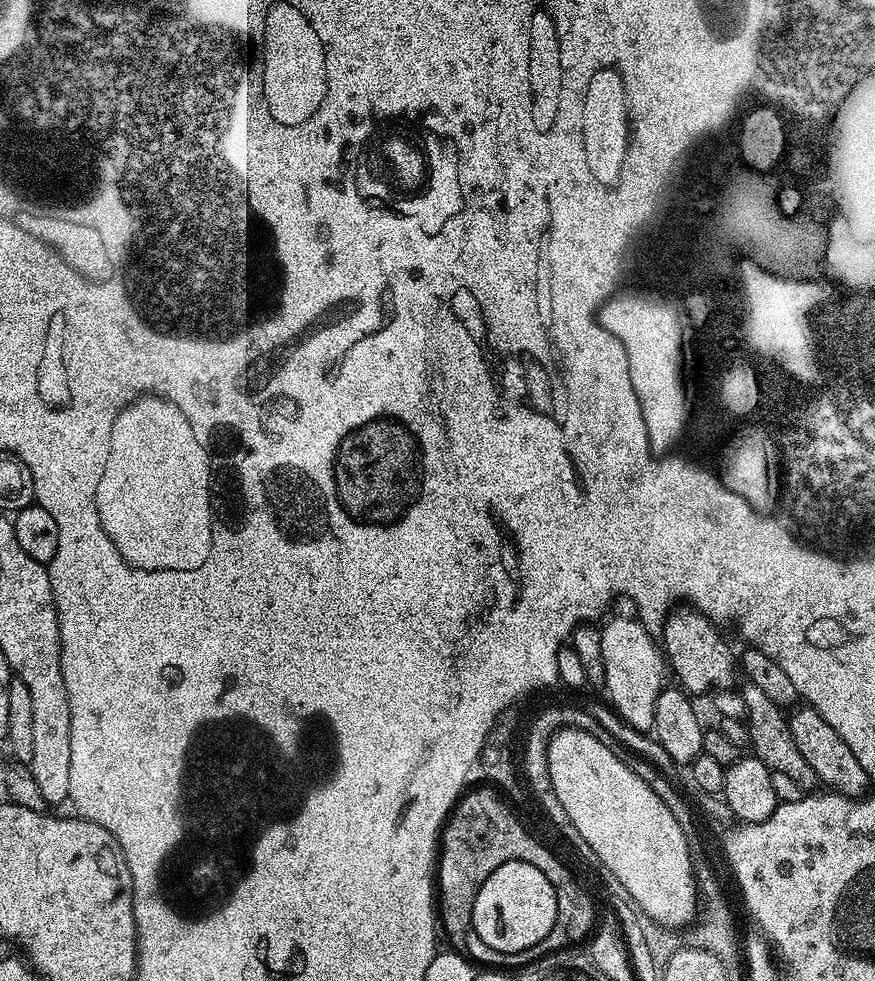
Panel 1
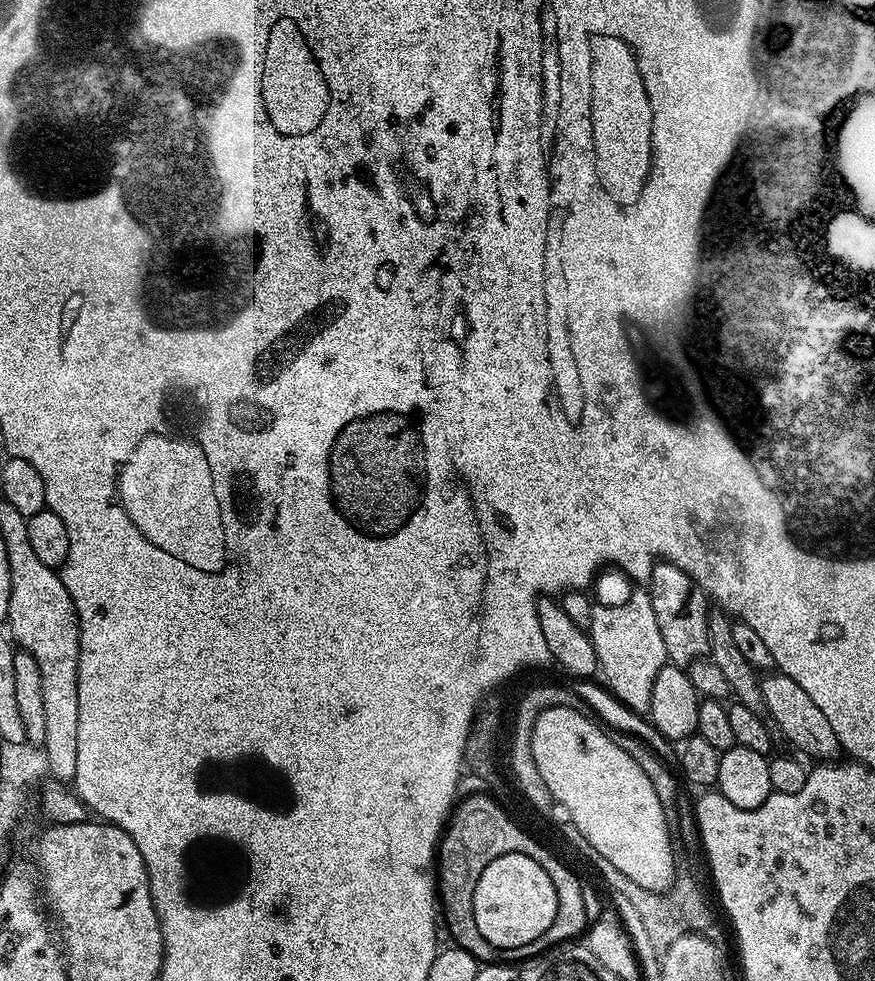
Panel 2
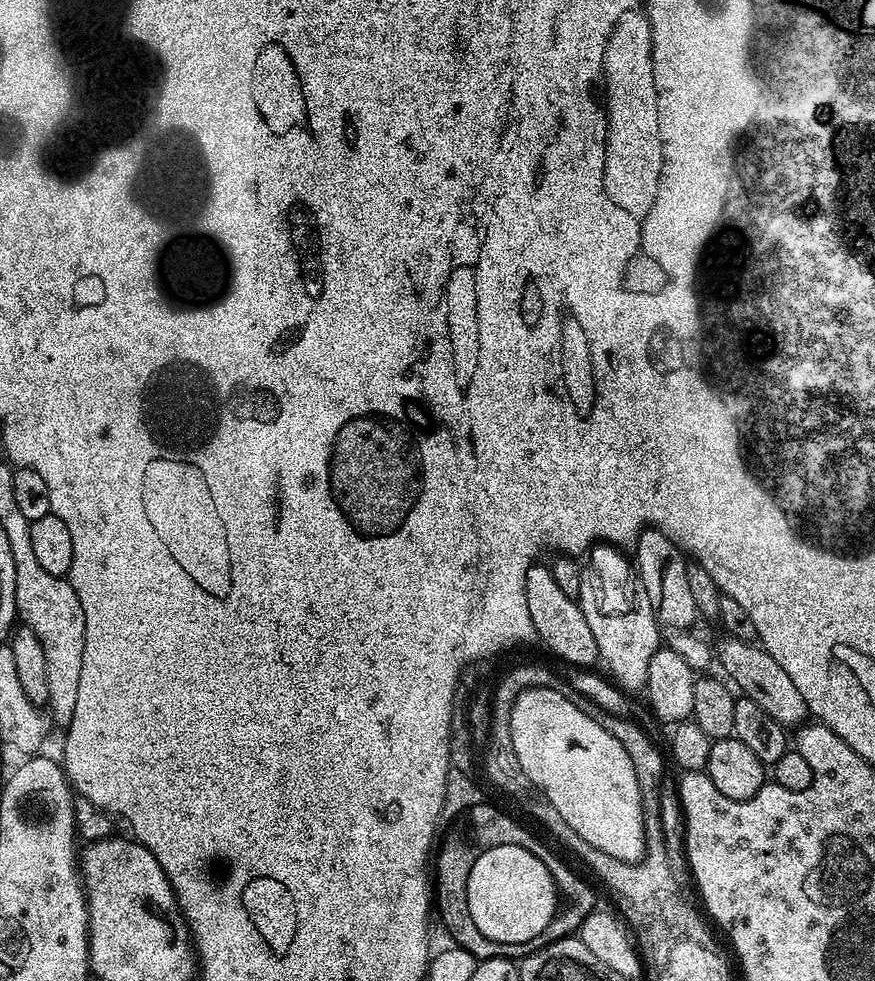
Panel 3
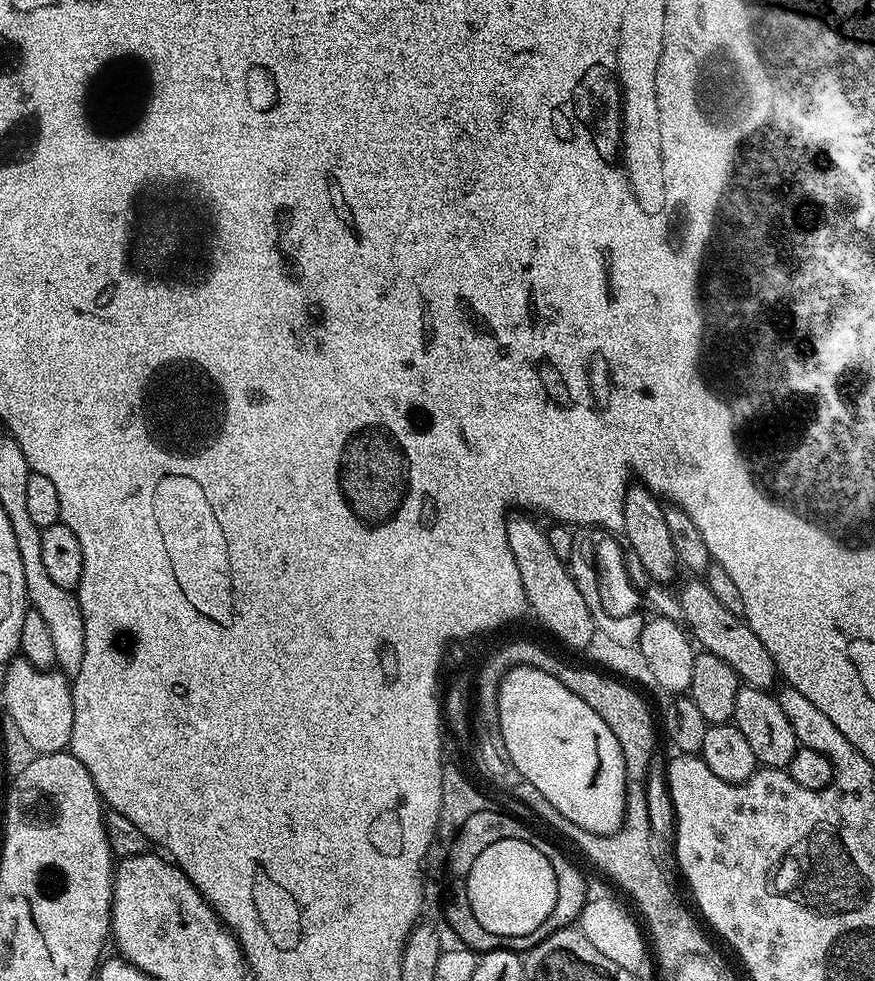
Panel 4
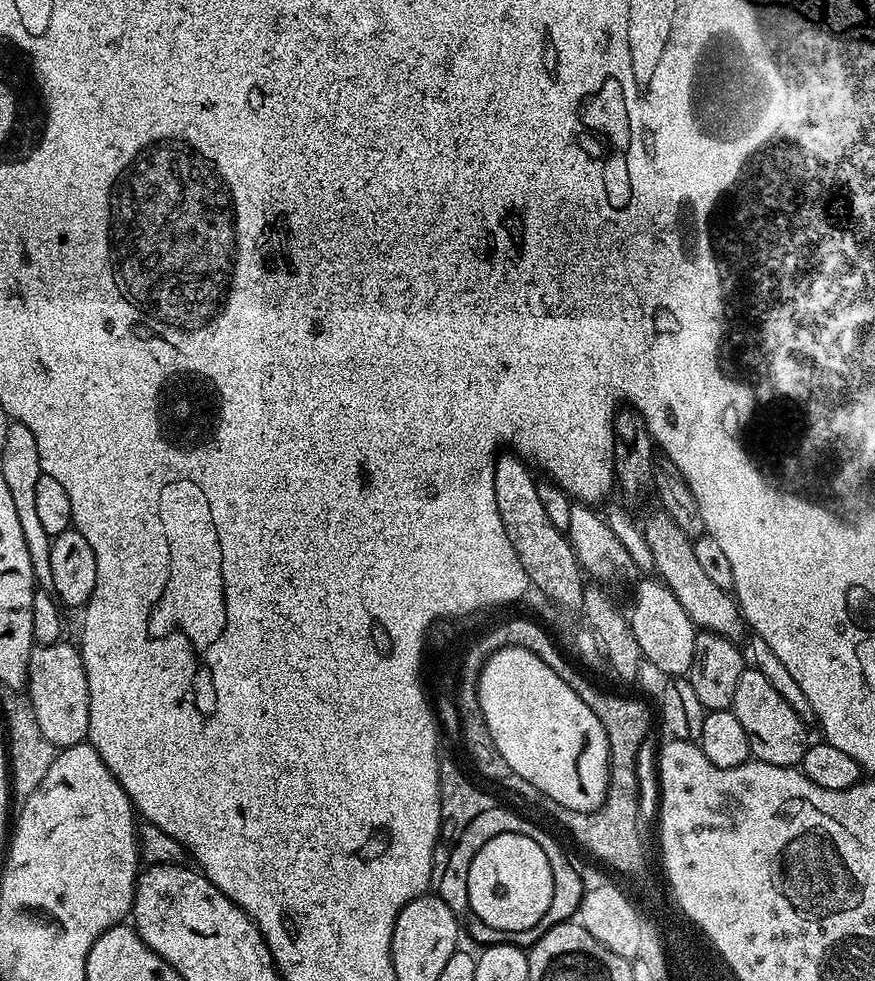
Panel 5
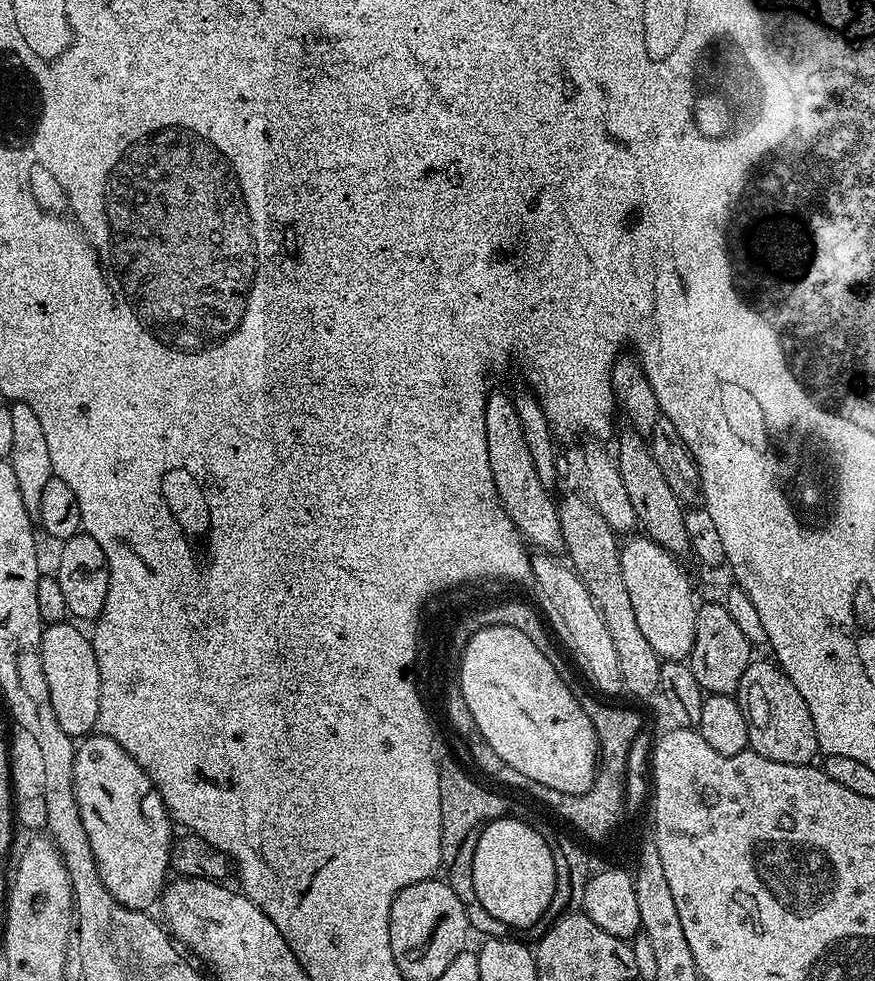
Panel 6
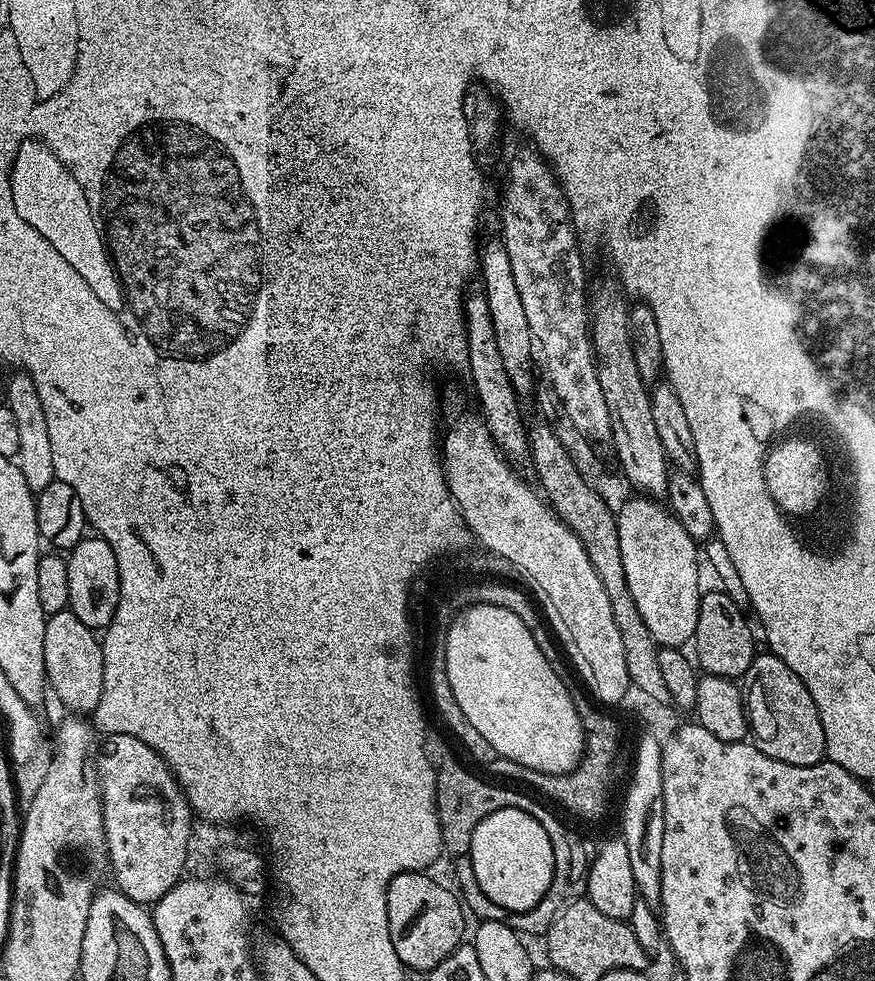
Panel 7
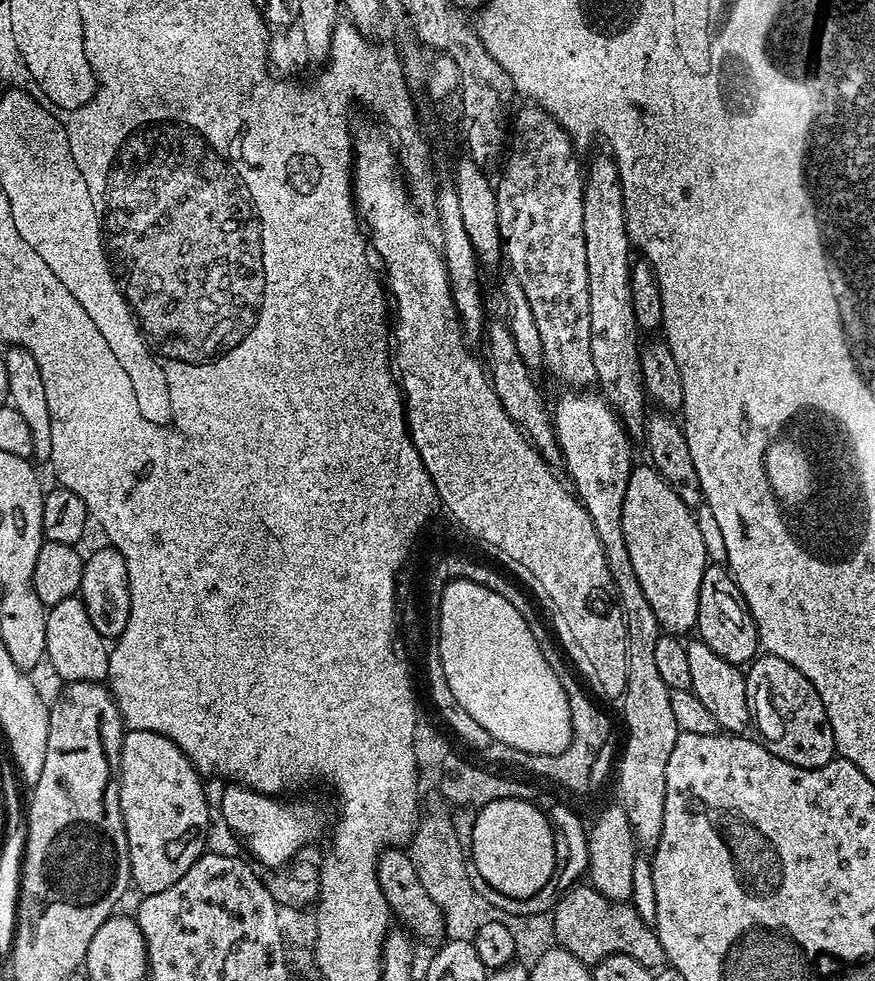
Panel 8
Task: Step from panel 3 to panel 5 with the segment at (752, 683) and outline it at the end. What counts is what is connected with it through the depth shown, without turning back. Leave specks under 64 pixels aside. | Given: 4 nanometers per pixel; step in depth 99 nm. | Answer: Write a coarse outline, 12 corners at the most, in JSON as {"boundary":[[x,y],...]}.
{"boundary":[[655,510],[642,520],[655,575],[697,629],[740,638],[733,593],[710,579],[693,537]]}

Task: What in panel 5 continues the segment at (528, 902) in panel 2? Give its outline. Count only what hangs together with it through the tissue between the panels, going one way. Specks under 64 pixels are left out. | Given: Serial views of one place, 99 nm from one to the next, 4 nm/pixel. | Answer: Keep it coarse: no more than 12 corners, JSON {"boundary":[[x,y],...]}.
{"boundary":[[500,834],[474,855],[471,915],[530,930],[549,909],[545,851]]}

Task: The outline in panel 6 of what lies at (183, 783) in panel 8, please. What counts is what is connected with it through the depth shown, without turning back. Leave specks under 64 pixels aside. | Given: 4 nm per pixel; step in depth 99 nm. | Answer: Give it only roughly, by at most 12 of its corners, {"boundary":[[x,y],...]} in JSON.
{"boundary":[[76,744],[71,779],[100,881],[151,909],[174,821],[122,746]]}

